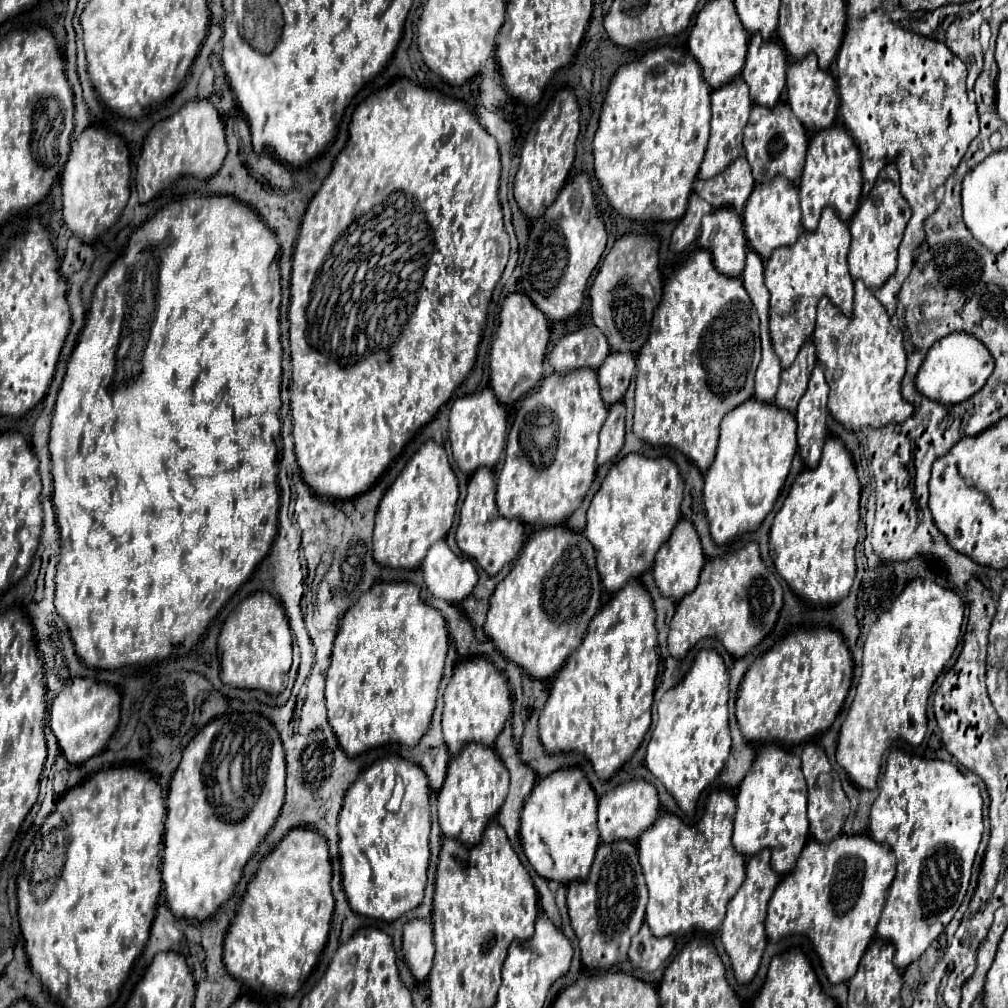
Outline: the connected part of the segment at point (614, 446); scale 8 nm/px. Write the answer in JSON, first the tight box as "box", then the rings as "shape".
{"box":[597,403,625,465],"shape":[[[615,403],[609,407],[609,415],[599,433],[599,449],[597,449],[597,465],[605,465],[611,461],[625,443],[625,405]]]}

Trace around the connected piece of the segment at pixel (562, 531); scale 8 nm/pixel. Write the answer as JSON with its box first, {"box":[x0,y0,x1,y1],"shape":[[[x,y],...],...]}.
{"box":[483,525,601,681],"shape":[[[559,525],[535,531],[523,545],[511,573],[495,587],[489,605],[483,629],[501,655],[519,665],[531,679],[545,681],[555,677],[567,657],[581,645],[587,625],[601,605],[601,579],[595,569],[593,545],[581,533]]]}

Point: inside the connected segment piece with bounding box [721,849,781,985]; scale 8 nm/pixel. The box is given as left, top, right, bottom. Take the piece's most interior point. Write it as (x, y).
(743, 934)

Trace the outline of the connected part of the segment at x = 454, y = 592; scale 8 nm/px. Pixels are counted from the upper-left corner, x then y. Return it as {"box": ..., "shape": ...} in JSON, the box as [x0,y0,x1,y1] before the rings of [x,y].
{"box":[423,541,477,605],"shape":[[[437,541],[423,561],[423,575],[427,589],[453,605],[459,605],[465,597],[471,595],[477,583],[477,569],[469,559],[455,555],[447,543]]]}

